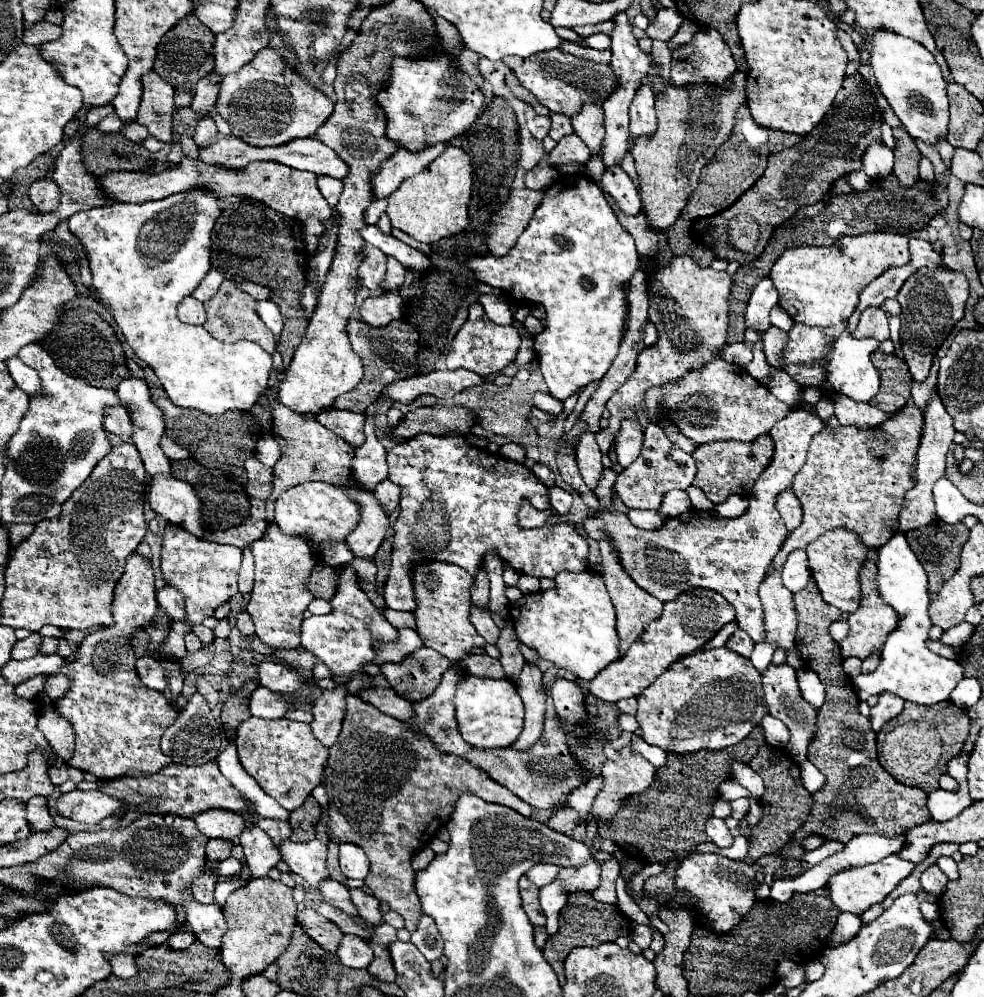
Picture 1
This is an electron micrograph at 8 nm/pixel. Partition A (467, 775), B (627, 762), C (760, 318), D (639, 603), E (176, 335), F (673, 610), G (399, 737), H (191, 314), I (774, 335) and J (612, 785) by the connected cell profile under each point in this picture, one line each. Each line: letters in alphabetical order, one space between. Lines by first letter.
A G
B J
C
D
E
F
H
I

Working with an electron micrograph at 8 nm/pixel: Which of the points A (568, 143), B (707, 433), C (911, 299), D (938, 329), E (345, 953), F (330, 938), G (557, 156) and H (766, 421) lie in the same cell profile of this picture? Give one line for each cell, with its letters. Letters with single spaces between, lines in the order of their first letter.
A G
B H
C D
E
F

